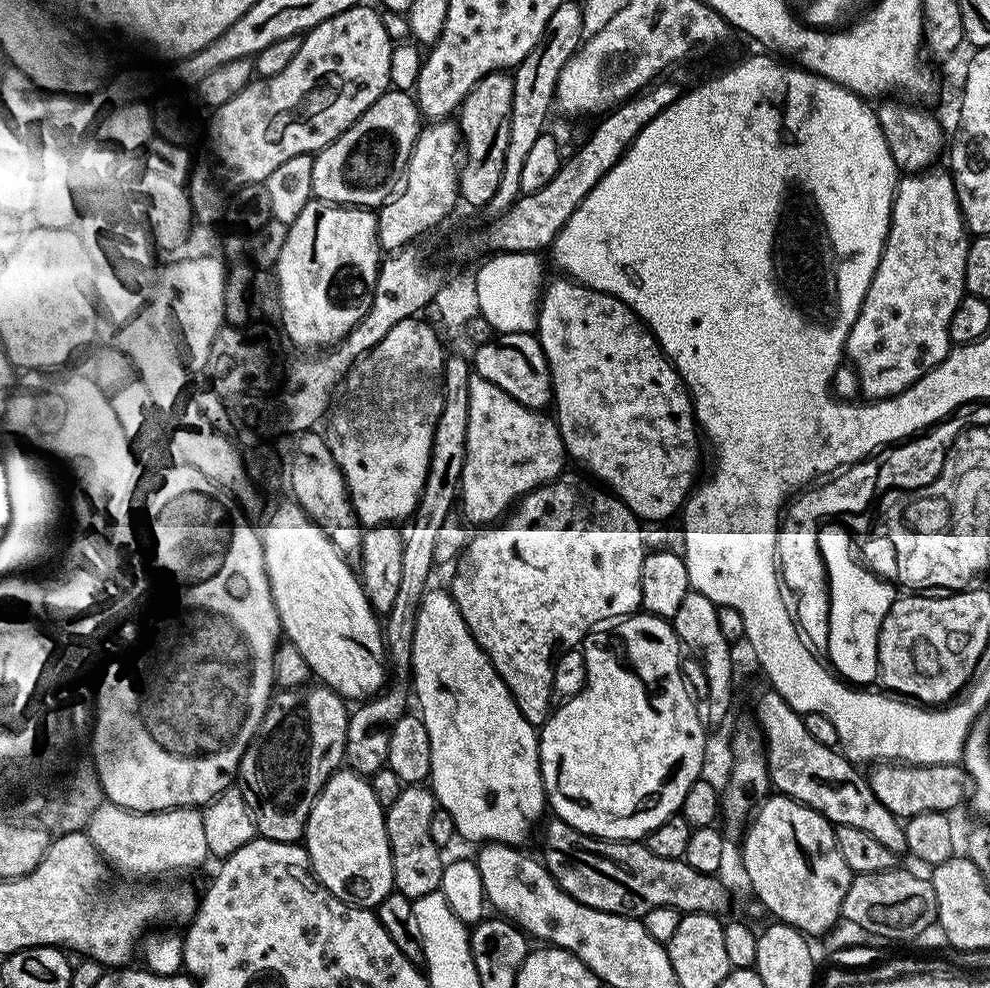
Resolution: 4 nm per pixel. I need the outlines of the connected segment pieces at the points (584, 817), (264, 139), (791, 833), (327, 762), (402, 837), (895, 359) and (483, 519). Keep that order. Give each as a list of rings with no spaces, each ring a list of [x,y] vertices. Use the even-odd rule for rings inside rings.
[[[633,614],[623,617],[603,630],[593,630],[588,633],[583,645],[584,672],[588,677],[584,680],[584,689],[577,696],[572,696],[564,705],[557,707],[549,715],[548,720],[539,729],[540,737],[540,773],[544,783],[546,804],[554,811],[555,819],[564,820],[574,830],[587,836],[597,836],[600,840],[622,840],[625,842],[640,842],[648,836],[666,818],[677,815],[686,798],[690,786],[701,779],[704,768],[704,751],[708,748],[708,740],[704,737],[705,717],[696,709],[692,696],[688,693],[688,684],[680,673],[680,652],[682,645],[672,629],[671,623],[663,616],[649,616],[647,614]]]
[[[364,6],[352,7],[342,10],[341,13],[334,14],[328,20],[324,20],[316,28],[309,31],[304,36],[302,42],[302,50],[298,50],[298,54],[294,54],[294,62],[290,62],[290,66],[286,66],[286,70],[282,70],[273,76],[253,79],[252,83],[238,94],[234,94],[234,98],[230,98],[230,102],[219,105],[216,116],[216,133],[212,136],[212,176],[216,180],[208,180],[208,168],[204,164],[197,163],[190,177],[190,183],[187,185],[188,194],[192,198],[192,215],[201,225],[215,225],[215,220],[220,220],[226,216],[226,209],[230,204],[230,197],[237,190],[244,188],[248,184],[259,184],[267,181],[270,174],[274,174],[274,170],[278,170],[278,166],[282,166],[282,162],[286,162],[295,156],[306,156],[315,154],[321,148],[327,146],[330,142],[334,142],[340,135],[351,126],[359,116],[361,116],[367,108],[384,92],[390,88],[390,54],[394,47],[394,42],[386,34],[386,26],[384,25],[384,17],[378,11],[372,8],[364,8]]]
[[[772,794],[755,809],[747,828],[744,872],[757,898],[779,923],[789,924],[809,938],[831,932],[841,919],[842,902],[854,875],[842,858],[842,850],[838,850],[832,823],[805,804]]]
[[[312,687],[284,690],[273,699],[266,724],[276,729],[265,740],[257,739],[249,746],[240,763],[238,787],[252,812],[257,833],[265,840],[297,843],[320,791],[346,760],[349,705],[333,688]]]
[[[410,784],[401,790],[396,801],[386,809],[384,825],[388,831],[388,841],[392,851],[394,888],[395,891],[408,896],[411,901],[422,898],[422,894],[437,891],[440,886],[445,861],[440,860],[440,856],[442,856],[441,849],[437,848],[434,838],[430,838],[430,818],[434,818],[437,807],[436,795],[433,794],[431,787],[424,784]]]
[[[940,166],[933,167],[926,172],[908,174],[903,177],[896,185],[896,197],[892,203],[892,224],[888,227],[888,237],[884,243],[884,253],[880,256],[878,270],[874,270],[874,278],[870,286],[864,289],[864,301],[857,310],[858,318],[848,335],[848,341],[844,347],[846,360],[852,365],[857,378],[860,379],[860,392],[867,397],[869,401],[889,400],[899,392],[905,392],[911,384],[918,382],[931,368],[936,368],[948,357],[950,351],[950,318],[954,318],[954,310],[958,310],[958,302],[966,295],[964,287],[964,275],[966,274],[966,258],[968,257],[968,246],[970,243],[970,233],[964,222],[964,215],[960,209],[960,203],[954,190],[951,171],[940,169]]]
[[[477,375],[471,377],[469,430],[459,486],[462,504],[464,500],[462,516],[469,525],[488,526],[499,521],[521,496],[552,483],[565,471],[566,453],[560,428],[551,415],[544,415],[548,414],[522,406],[506,390],[494,386],[494,382],[486,382]]]

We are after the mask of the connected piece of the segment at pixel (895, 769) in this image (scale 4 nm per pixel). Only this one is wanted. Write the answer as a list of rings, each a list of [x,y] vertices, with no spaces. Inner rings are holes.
[[[880,762],[871,773],[867,773],[868,785],[874,790],[874,798],[886,806],[895,816],[907,818],[942,812],[952,814],[960,803],[969,799],[972,780],[960,764],[901,764],[899,762]]]

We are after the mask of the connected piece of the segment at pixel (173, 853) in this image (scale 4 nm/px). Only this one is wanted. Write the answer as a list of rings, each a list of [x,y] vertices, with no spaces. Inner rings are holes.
[[[103,803],[93,814],[86,829],[92,845],[109,865],[124,876],[164,876],[167,872],[180,872],[183,868],[196,868],[210,853],[206,844],[204,812],[199,807],[169,808],[166,812],[132,812],[116,804]]]

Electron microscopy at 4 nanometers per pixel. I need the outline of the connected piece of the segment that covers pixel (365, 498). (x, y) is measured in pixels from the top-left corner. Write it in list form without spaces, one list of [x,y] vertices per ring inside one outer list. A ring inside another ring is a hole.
[[[416,318],[398,322],[398,326],[394,326],[394,330],[390,330],[382,342],[378,342],[370,356],[372,365],[368,368],[372,389],[362,393],[360,400],[354,401],[336,420],[336,444],[331,445],[332,454],[336,464],[344,471],[357,516],[366,526],[384,526],[404,519],[407,521],[419,506],[420,496],[426,486],[436,424],[444,406],[442,377],[446,349],[440,345],[435,330],[420,322]]]

